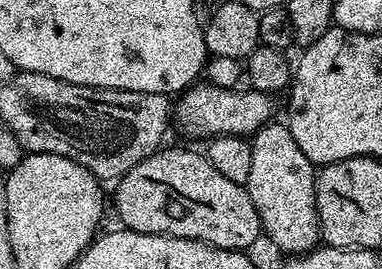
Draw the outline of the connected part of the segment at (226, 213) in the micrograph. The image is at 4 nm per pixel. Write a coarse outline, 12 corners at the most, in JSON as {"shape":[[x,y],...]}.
{"shape":[[159,149],[117,180],[128,231],[245,252],[263,234],[245,186]]}

